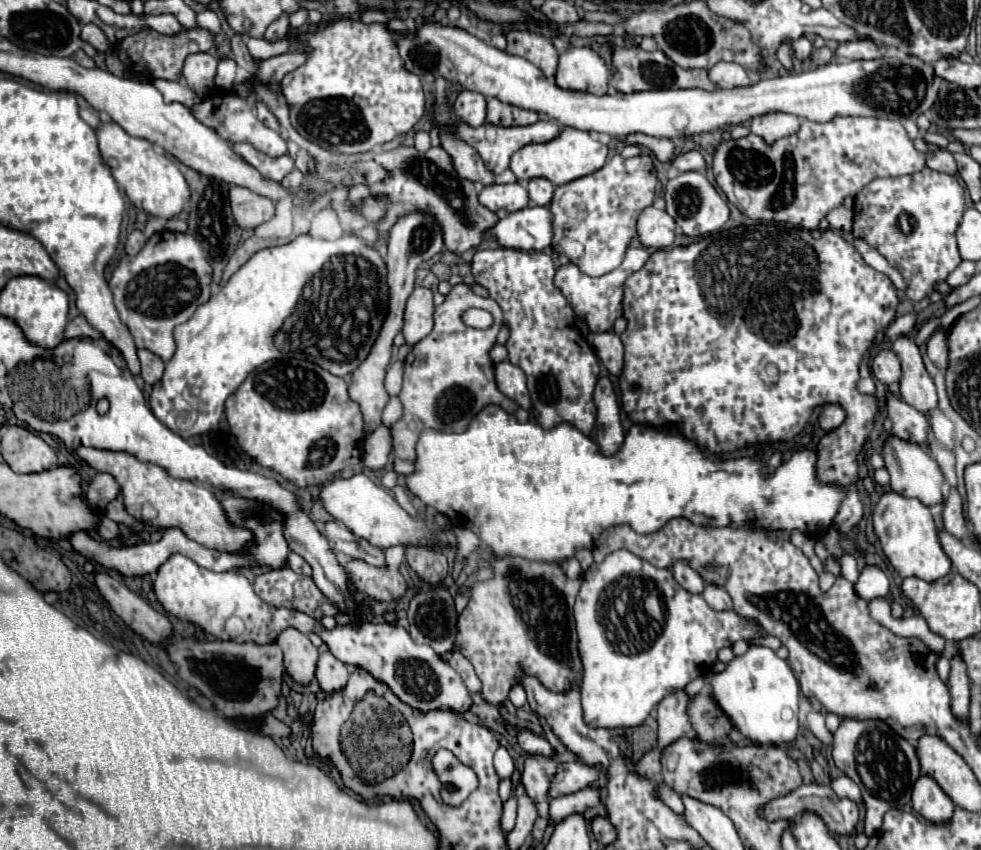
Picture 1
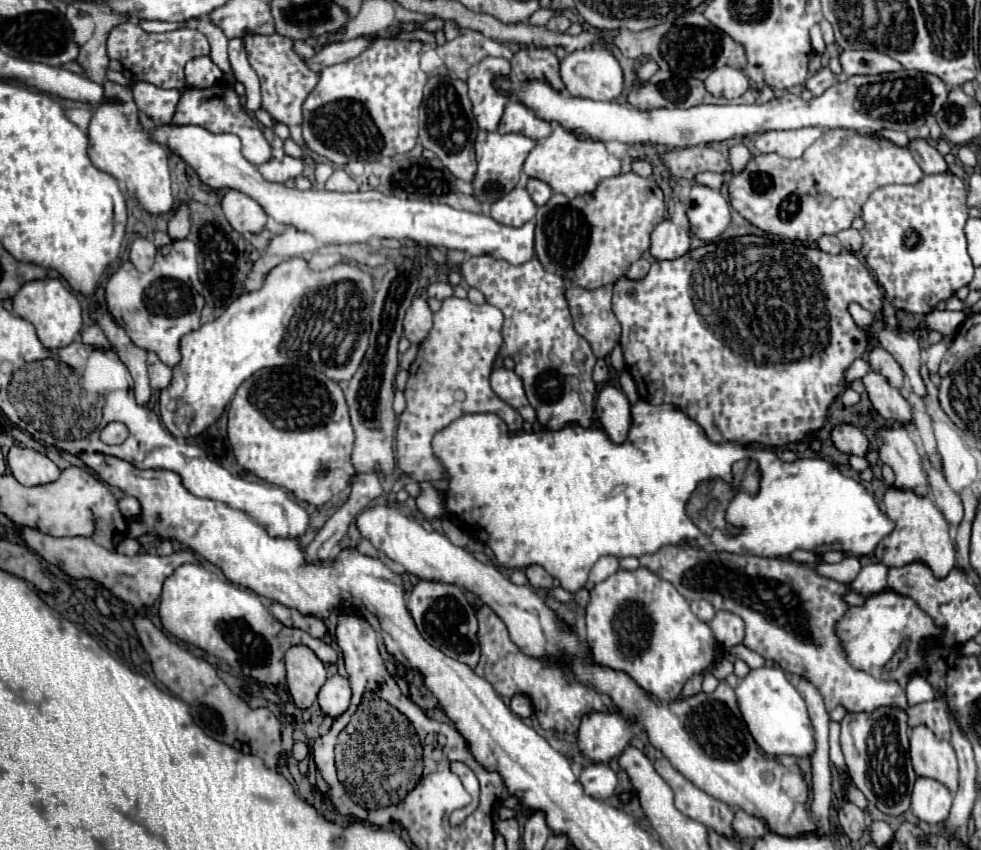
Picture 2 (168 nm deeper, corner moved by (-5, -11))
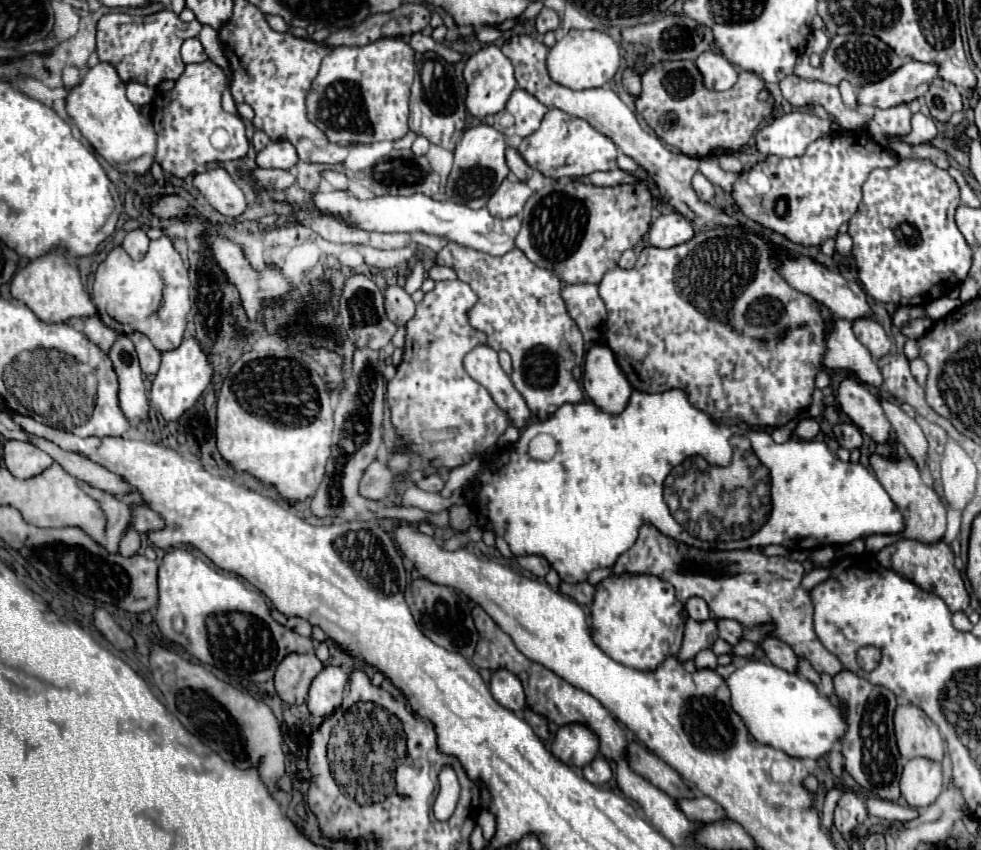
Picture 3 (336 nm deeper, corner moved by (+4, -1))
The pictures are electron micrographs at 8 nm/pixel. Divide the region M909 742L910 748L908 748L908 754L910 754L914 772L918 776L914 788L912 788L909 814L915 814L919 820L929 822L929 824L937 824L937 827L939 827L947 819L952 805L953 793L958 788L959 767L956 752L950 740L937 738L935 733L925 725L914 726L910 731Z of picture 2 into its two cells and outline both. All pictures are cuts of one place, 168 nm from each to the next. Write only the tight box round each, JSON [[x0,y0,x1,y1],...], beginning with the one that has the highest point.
[[909,725,959,793],[909,776,953,826]]

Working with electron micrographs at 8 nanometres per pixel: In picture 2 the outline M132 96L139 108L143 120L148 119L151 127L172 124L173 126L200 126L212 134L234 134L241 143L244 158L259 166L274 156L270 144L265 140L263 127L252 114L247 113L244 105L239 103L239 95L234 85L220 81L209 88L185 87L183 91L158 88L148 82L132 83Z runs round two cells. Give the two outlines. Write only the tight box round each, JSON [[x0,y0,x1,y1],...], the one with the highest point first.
[[170,81,274,166],[132,82,181,127]]

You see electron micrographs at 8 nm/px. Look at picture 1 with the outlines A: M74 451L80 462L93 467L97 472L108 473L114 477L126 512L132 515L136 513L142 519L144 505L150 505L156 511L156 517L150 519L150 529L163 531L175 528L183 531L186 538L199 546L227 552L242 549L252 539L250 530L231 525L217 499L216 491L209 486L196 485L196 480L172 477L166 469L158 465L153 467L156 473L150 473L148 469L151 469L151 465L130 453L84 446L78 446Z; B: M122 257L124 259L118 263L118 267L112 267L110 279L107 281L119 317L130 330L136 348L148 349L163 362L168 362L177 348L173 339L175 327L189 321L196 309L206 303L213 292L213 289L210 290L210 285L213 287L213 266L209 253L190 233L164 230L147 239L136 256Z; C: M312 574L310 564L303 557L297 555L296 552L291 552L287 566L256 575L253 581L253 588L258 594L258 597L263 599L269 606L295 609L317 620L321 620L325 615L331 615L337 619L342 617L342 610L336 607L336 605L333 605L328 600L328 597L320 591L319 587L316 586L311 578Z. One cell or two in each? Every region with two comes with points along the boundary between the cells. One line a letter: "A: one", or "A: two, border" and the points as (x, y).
A: one
B: one
C: two, border (287, 566), (296, 573), (310, 578)

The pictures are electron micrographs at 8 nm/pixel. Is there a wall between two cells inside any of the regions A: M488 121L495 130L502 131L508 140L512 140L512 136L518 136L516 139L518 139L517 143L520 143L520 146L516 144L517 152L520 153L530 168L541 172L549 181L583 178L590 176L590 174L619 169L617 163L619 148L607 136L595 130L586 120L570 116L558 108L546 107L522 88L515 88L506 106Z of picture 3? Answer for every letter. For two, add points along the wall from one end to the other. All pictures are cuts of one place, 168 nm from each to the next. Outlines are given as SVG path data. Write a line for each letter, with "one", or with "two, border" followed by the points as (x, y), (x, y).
A: two, border (549, 108), (541, 118), (539, 126), (518, 140)

